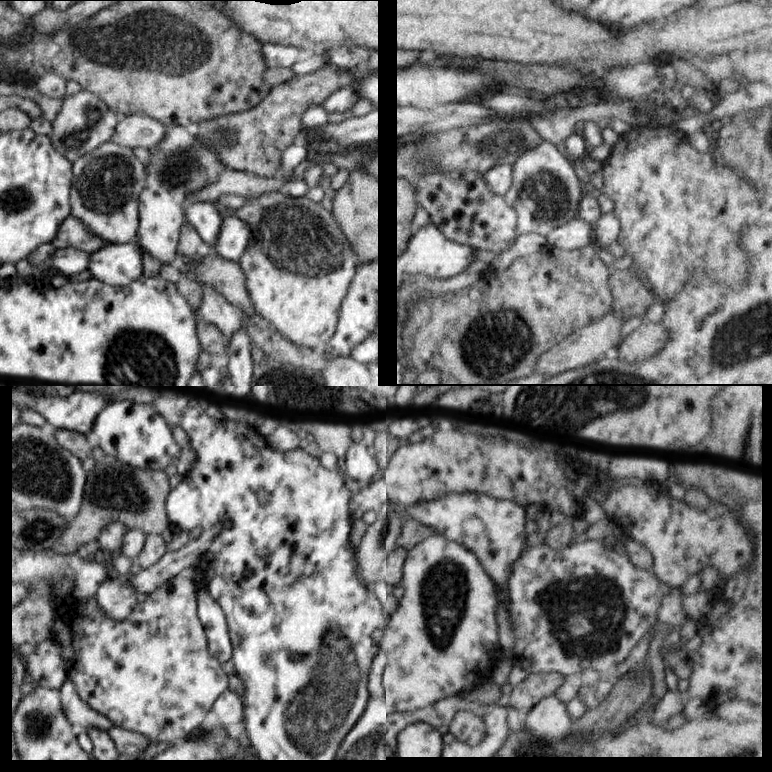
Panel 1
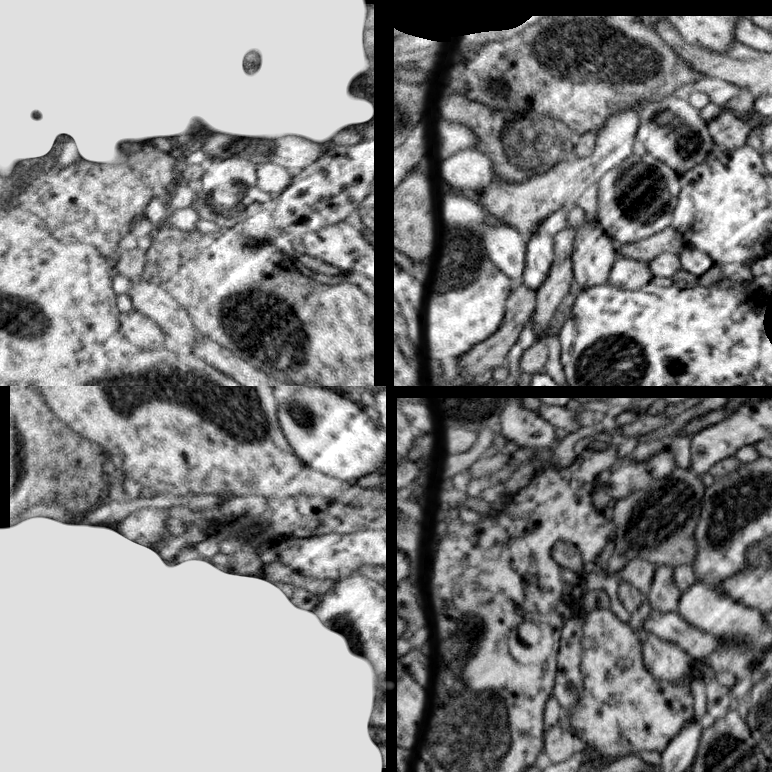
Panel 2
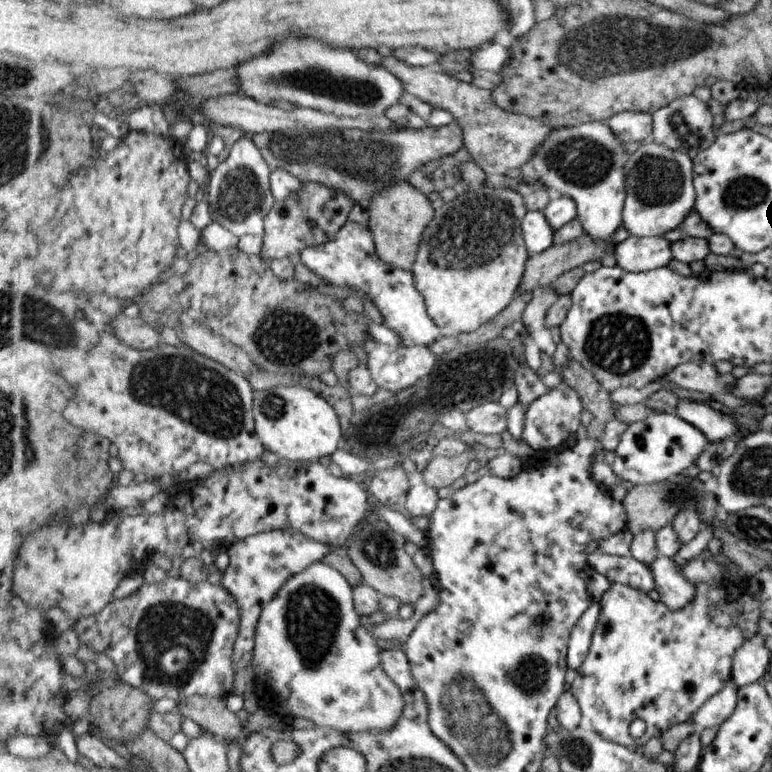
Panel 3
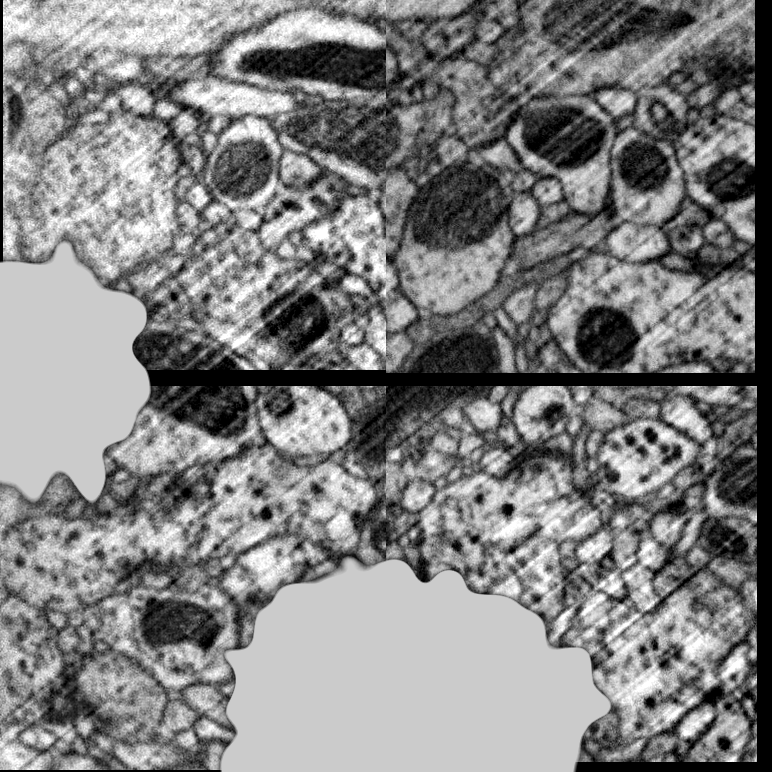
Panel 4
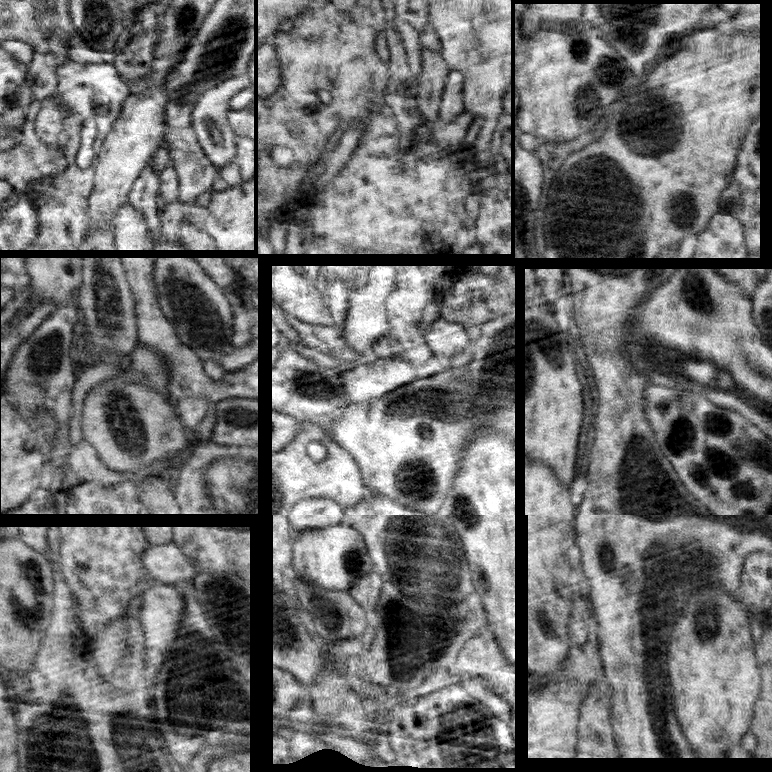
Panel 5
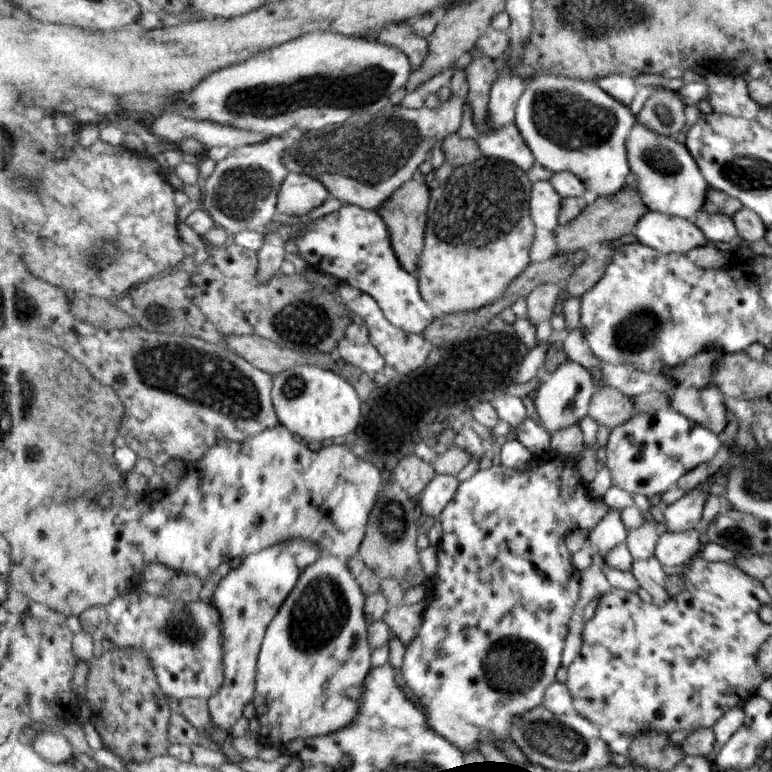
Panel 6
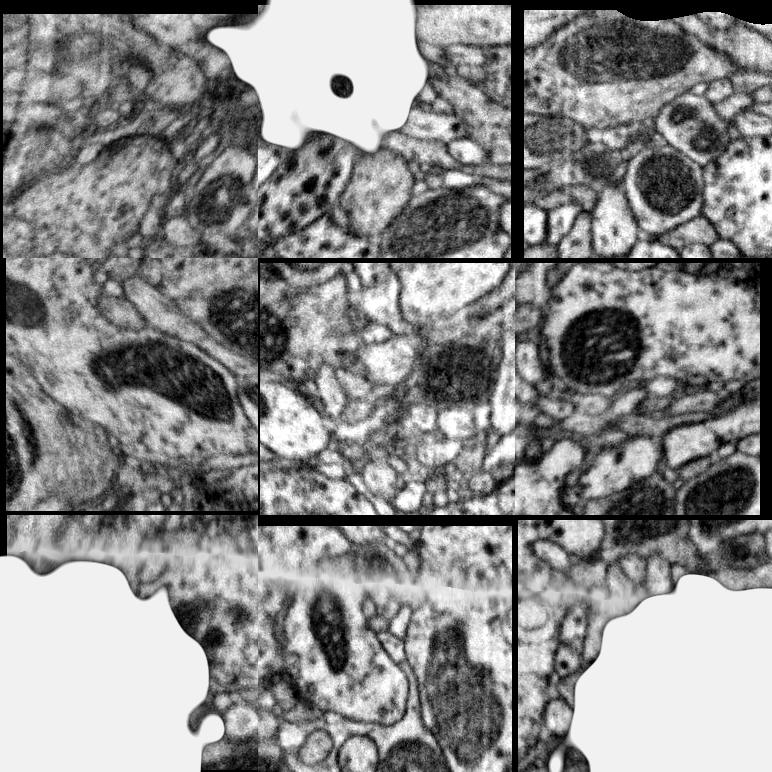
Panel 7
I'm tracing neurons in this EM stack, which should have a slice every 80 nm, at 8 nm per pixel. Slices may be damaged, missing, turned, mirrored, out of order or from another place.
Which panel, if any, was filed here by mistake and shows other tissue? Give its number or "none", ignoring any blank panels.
5

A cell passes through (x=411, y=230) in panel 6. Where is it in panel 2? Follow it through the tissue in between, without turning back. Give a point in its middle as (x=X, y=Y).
(x=416, y=223)

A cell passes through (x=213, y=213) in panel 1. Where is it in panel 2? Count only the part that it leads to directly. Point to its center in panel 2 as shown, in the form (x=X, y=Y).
(x=541, y=252)

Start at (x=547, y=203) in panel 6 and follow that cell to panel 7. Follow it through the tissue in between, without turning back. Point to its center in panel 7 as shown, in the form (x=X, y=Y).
(x=531, y=222)

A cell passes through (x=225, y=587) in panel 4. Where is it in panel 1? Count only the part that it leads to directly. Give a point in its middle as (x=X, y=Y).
(x=494, y=532)

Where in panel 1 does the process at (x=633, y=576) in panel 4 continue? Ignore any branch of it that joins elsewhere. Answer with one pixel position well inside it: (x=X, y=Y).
(x=116, y=598)

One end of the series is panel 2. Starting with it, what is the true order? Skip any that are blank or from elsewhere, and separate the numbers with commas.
2, 7, 1, 3, 4, 6

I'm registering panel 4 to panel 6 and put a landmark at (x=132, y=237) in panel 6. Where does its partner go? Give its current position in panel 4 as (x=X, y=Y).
(x=132, y=216)

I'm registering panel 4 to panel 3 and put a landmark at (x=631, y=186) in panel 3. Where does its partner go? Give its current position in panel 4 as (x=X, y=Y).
(x=614, y=168)

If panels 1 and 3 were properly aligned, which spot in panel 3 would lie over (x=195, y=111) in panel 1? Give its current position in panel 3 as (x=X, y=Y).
(x=567, y=113)

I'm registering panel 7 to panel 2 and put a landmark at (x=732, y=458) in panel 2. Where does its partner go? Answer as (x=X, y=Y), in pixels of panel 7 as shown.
(x=704, y=459)

